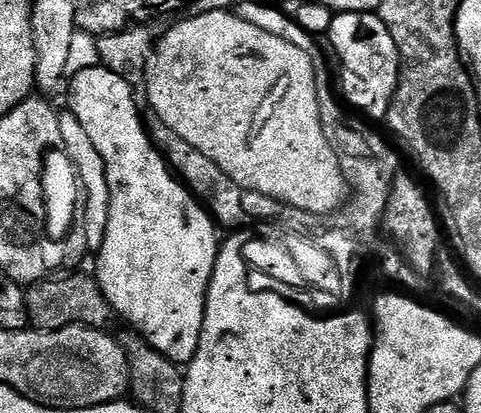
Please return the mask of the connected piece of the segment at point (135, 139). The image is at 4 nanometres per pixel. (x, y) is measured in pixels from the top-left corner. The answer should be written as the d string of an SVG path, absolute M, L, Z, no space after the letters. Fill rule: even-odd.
M99 64L78 72L71 79L72 106L70 112L86 128L90 144L98 148L98 156L106 164L106 180L110 188L110 220L106 224L106 236L95 255L94 277L100 284L113 311L125 318L127 325L139 334L159 354L165 354L171 362L187 364L198 352L202 336L204 309L208 299L208 285L214 272L218 249L218 227L211 214L194 197L191 190L176 177L164 160L163 154L148 137L142 114L136 111L132 99L134 87L107 66Z

